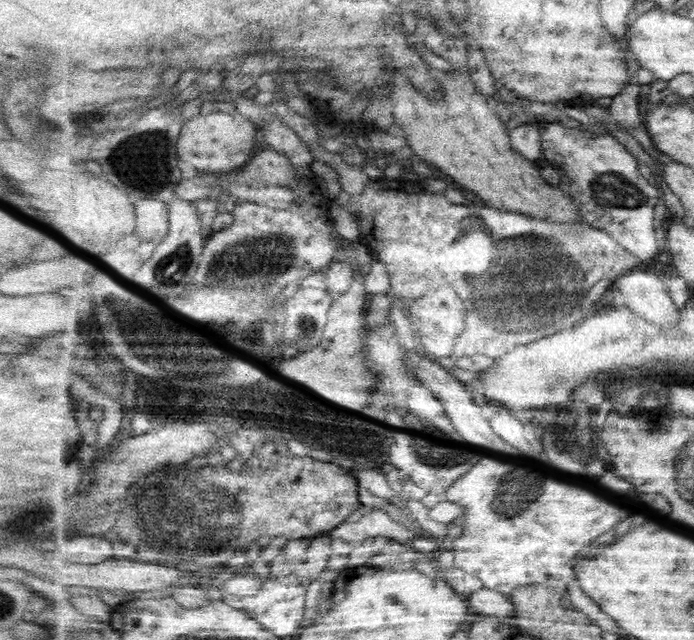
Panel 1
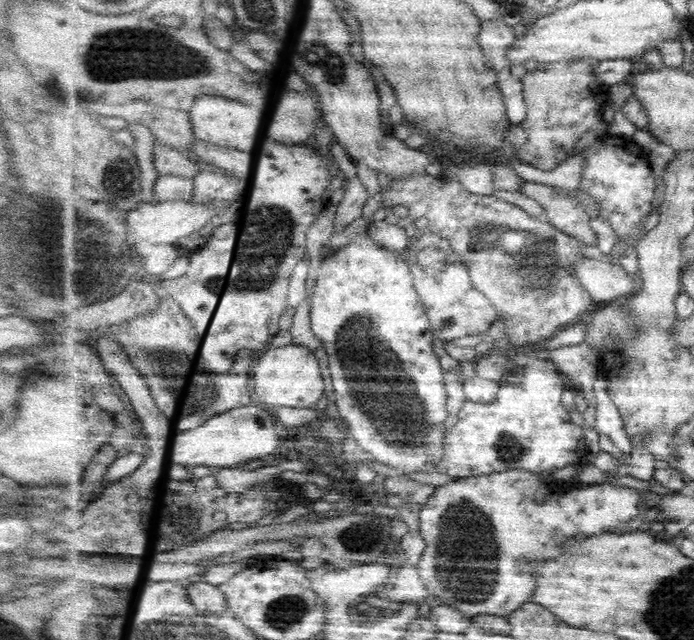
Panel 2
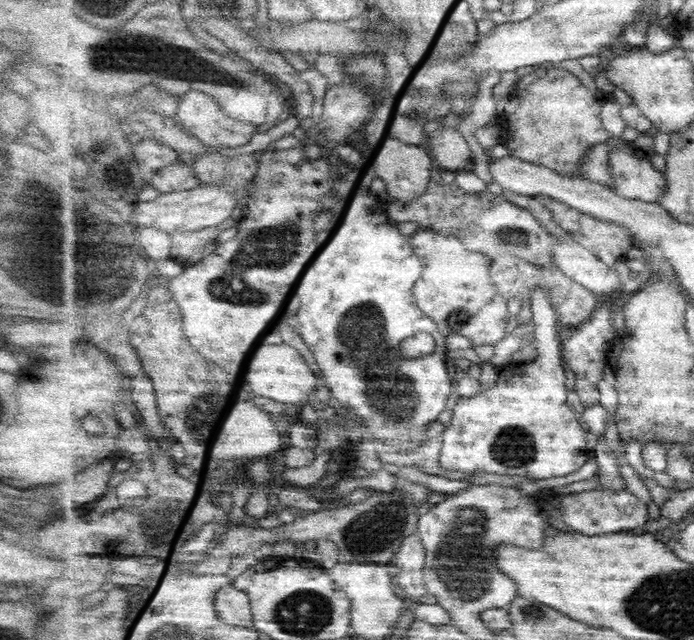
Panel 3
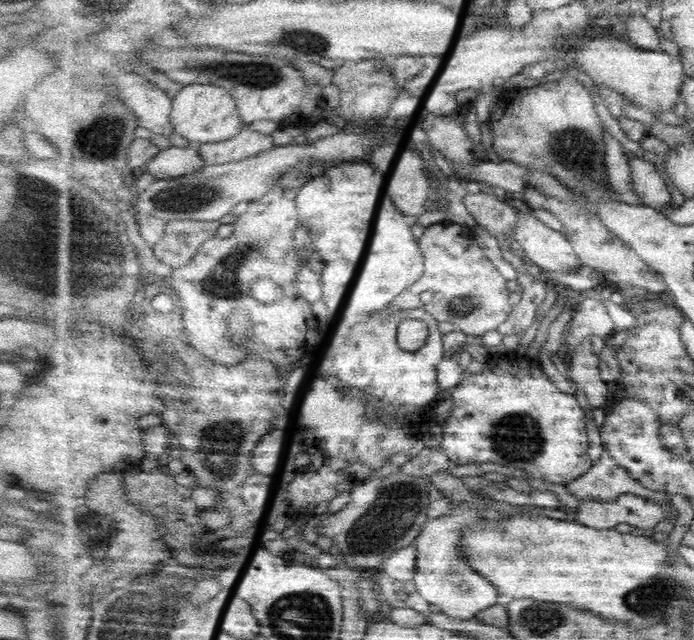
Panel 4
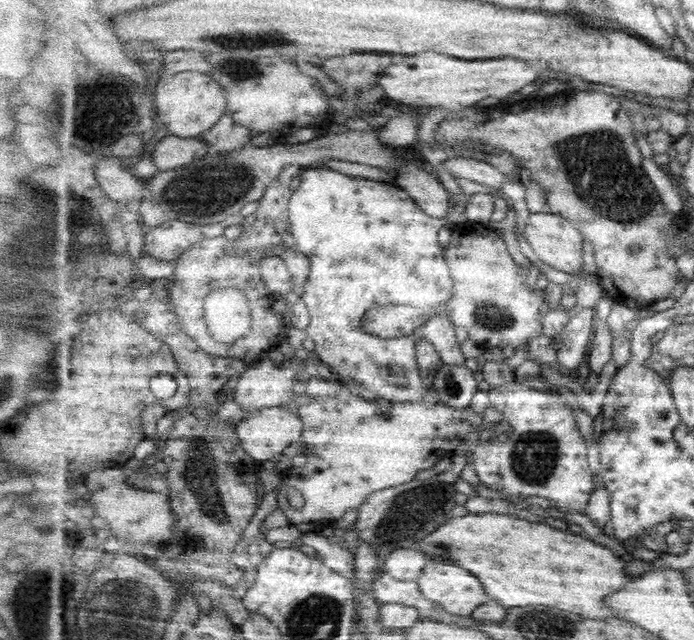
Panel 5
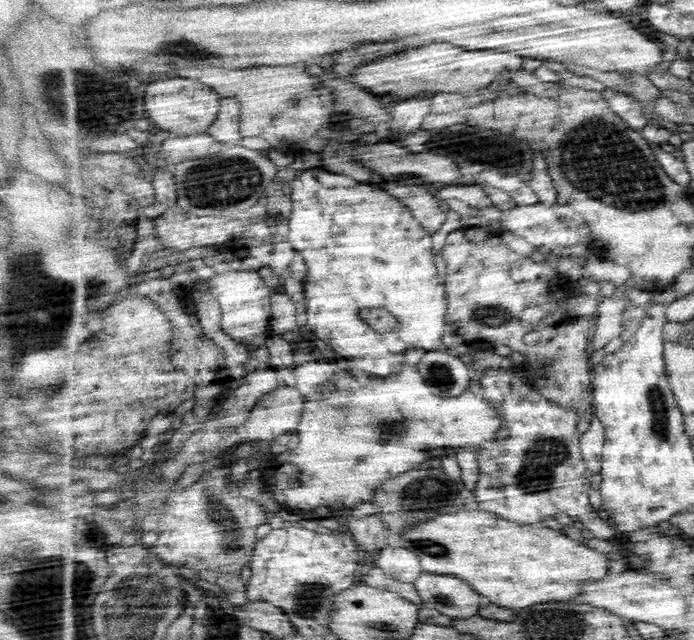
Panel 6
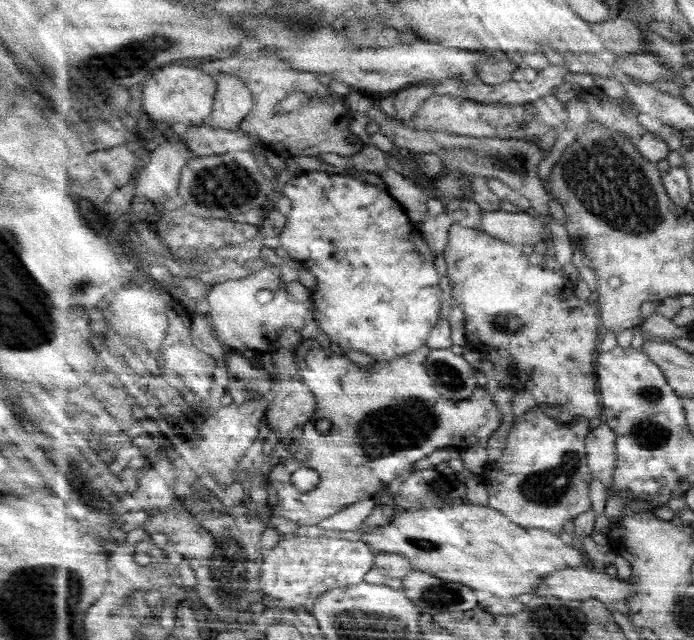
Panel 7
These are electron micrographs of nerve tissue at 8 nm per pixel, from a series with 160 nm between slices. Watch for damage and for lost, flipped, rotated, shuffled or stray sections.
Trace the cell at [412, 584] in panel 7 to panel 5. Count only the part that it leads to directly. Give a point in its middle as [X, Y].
[459, 592]

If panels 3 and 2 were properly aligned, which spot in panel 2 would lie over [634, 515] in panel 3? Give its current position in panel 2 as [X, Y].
[633, 516]

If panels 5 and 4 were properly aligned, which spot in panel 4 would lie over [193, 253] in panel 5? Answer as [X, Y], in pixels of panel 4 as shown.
[195, 252]

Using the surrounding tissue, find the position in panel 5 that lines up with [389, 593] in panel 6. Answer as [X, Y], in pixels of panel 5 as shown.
[390, 596]

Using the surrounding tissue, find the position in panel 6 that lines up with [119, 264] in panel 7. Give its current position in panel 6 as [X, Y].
[133, 260]

